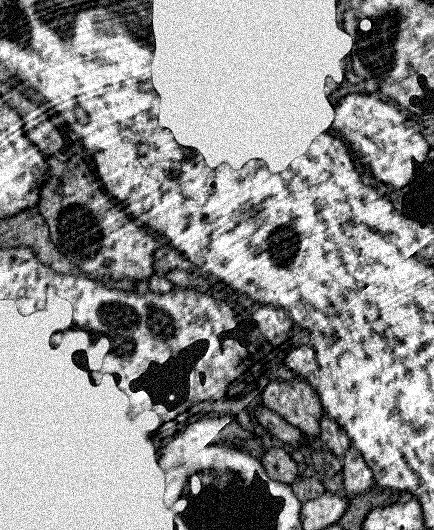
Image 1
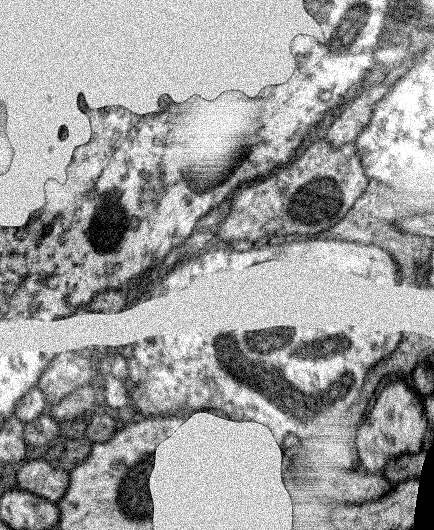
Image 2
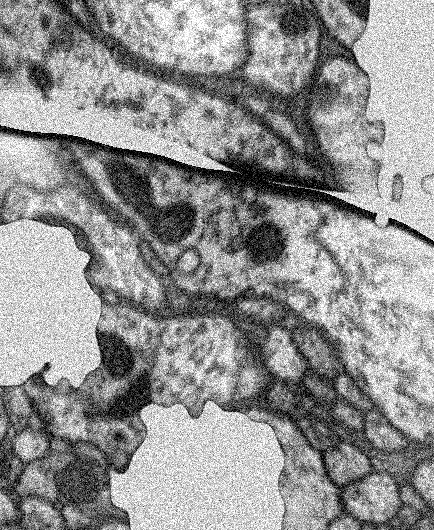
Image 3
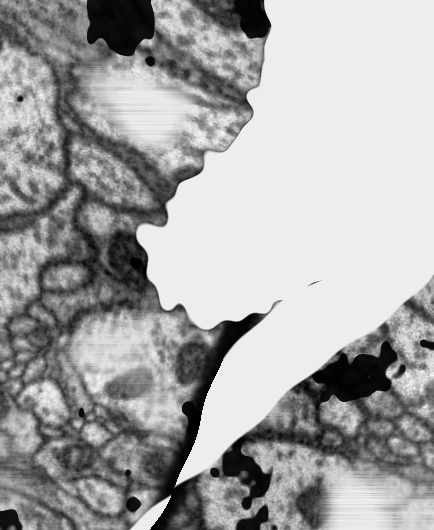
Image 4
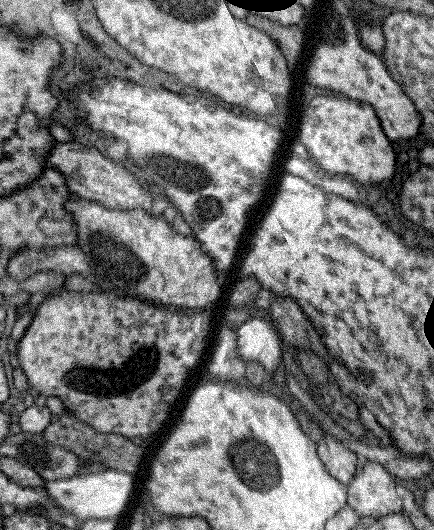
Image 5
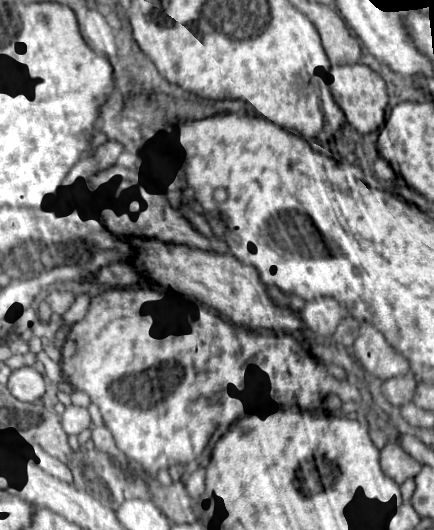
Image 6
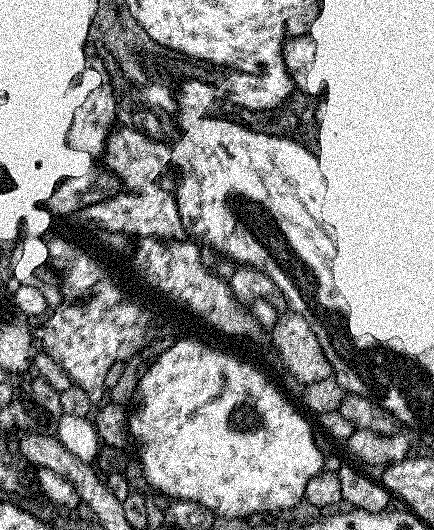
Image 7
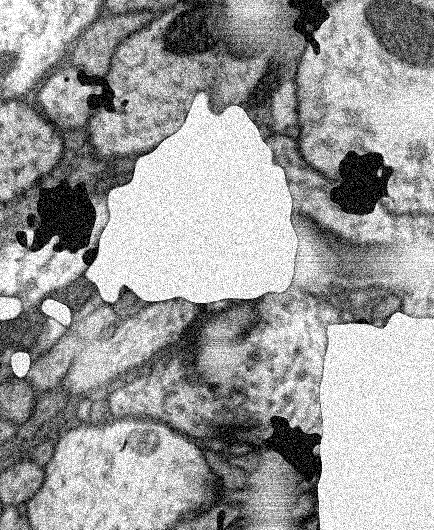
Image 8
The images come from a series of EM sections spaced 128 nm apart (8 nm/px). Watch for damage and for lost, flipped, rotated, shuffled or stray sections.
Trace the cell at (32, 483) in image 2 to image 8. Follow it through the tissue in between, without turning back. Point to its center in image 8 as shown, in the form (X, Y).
(17, 485)

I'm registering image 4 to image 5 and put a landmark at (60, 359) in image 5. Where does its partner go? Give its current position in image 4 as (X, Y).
(117, 370)

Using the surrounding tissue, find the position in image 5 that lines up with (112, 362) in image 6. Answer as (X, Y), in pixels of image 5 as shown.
(80, 356)

